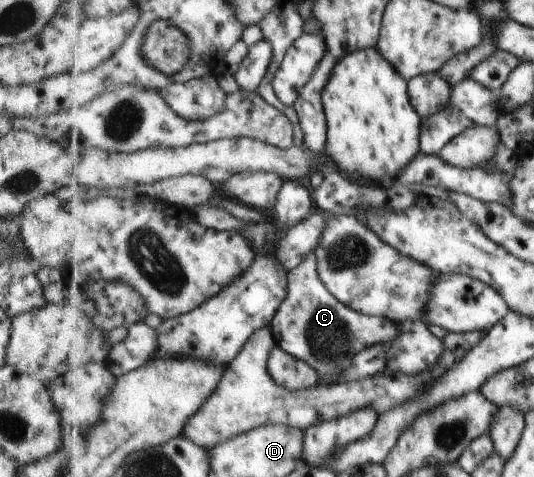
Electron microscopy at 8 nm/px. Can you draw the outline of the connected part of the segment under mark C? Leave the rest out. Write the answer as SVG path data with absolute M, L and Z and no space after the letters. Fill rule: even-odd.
M314 253L305 258L300 266L290 271L289 278L289 294L281 305L281 309L274 316L274 321L270 327L274 340L278 347L281 347L288 354L292 354L295 358L309 363L318 374L324 374L326 378L340 378L344 374L344 369L352 364L354 354L366 350L368 346L383 343L387 345L388 342L394 342L394 338L398 338L398 334L401 333L399 324L393 322L392 319L370 317L340 302L321 278L318 258Z

